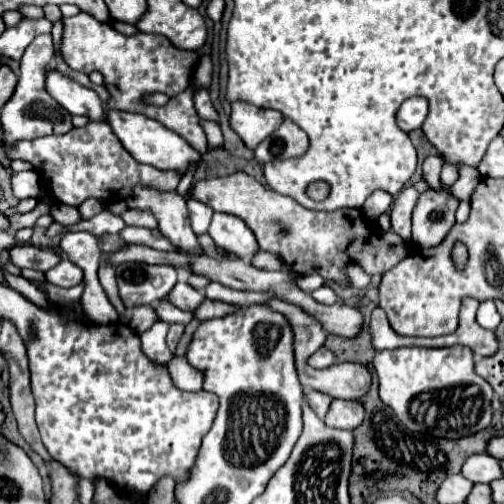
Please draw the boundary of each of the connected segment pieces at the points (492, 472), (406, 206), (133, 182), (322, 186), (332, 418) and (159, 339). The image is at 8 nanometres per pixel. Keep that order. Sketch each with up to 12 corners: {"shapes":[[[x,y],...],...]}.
{"shapes":[[[471,454],[461,466],[461,476],[471,482],[503,478],[499,460]],[[413,186],[397,194],[391,228],[403,240],[411,238],[411,212],[419,192]],[[109,124],[3,146],[67,206],[179,180],[139,164]],[[313,182],[307,188],[311,198],[323,200],[329,196],[325,182]],[[333,400],[325,416],[329,428],[353,430],[363,420],[355,400]],[[155,322],[141,334],[149,358],[167,364],[173,358],[165,344],[169,324]]]}

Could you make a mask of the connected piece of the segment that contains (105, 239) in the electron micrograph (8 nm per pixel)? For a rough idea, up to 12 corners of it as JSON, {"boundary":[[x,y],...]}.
{"boundary":[[105,234],[99,238],[105,254],[125,246],[119,234]]}

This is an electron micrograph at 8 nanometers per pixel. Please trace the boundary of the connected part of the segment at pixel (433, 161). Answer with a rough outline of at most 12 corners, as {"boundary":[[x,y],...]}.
{"boundary":[[427,156],[422,165],[422,178],[431,188],[441,188],[443,158]]}

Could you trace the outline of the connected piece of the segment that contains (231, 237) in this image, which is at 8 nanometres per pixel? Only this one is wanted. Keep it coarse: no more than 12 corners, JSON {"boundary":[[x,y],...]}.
{"boundary":[[213,214],[209,236],[233,258],[259,252],[243,220]]}

